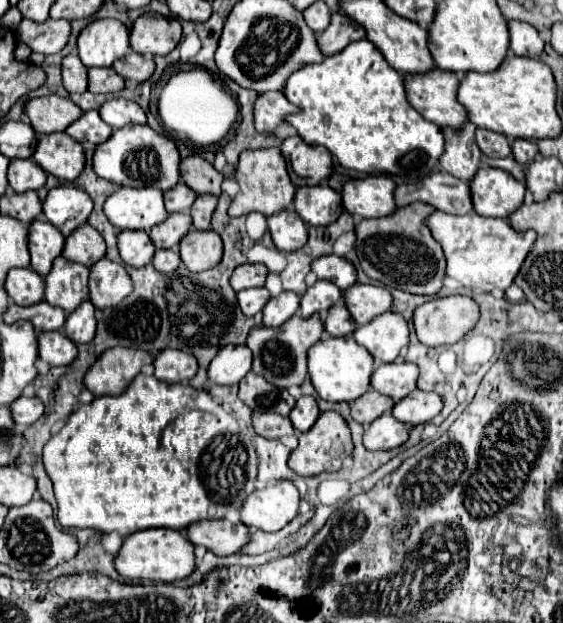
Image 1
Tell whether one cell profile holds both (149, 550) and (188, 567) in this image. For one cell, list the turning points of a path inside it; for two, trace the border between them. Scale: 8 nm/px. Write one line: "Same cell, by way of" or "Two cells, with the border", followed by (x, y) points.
Same cell, by way of (164, 564)

